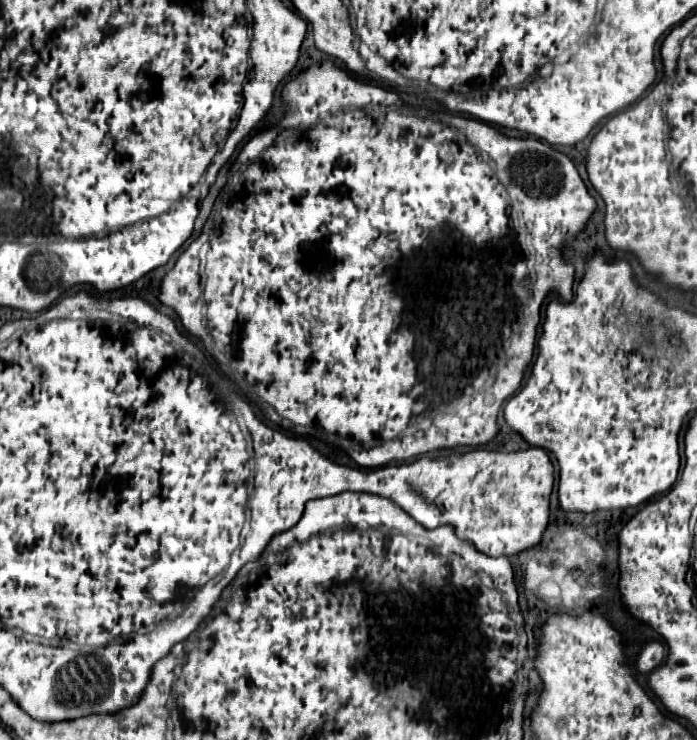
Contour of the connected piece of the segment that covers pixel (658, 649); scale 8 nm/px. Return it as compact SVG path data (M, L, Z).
M649 641L645 647L643 647L643 651L641 651L641 655L637 657L637 663L635 663L635 667L637 667L637 671L639 673L651 673L655 667L659 667L659 663L663 661L663 645L661 643L657 643L657 641Z

